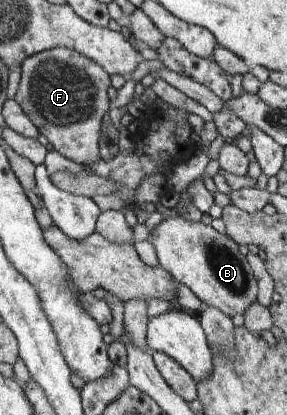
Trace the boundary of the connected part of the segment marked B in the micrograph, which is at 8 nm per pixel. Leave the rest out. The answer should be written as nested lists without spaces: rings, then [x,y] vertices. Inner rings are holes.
[[[165,217],[153,229],[139,221],[133,228],[133,242],[149,241],[156,250],[161,267],[172,278],[189,287],[205,304],[222,310],[232,317],[237,312],[244,314],[247,307],[256,301],[257,278],[249,268],[247,257],[239,252],[239,245],[219,233],[212,225],[201,220],[191,222],[181,217]]]

